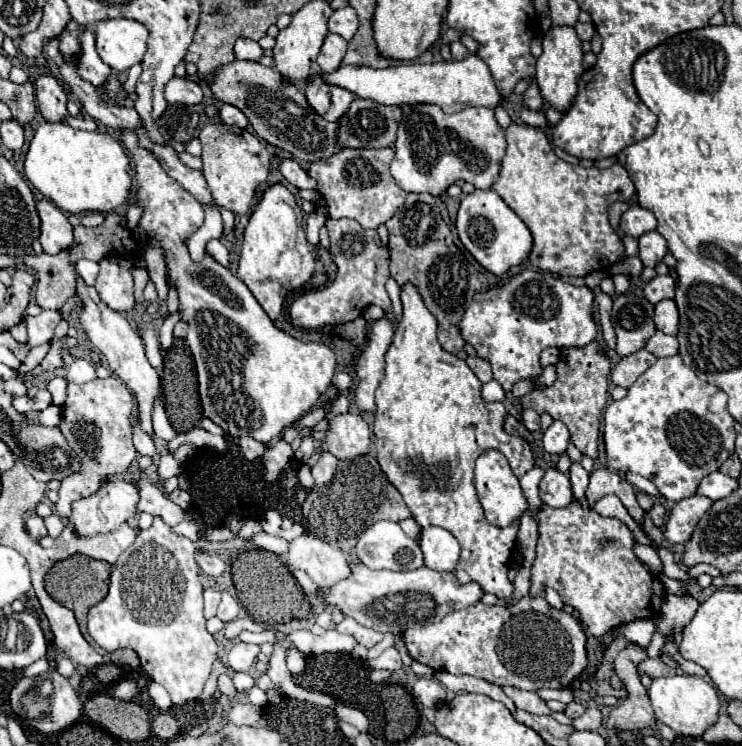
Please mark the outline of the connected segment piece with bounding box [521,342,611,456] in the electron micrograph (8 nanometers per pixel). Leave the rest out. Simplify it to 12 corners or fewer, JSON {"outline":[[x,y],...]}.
{"outline":[[597,342],[563,350],[523,408],[561,420],[597,456],[611,364]]}

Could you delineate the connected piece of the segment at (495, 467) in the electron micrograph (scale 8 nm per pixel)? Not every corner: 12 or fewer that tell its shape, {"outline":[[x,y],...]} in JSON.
{"outline":[[487,450],[475,464],[475,490],[493,526],[521,510],[521,486],[507,458]]}

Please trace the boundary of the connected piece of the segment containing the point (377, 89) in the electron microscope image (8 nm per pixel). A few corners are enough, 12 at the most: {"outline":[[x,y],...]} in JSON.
{"outline":[[487,64],[339,66],[323,82],[377,104],[497,108]]}

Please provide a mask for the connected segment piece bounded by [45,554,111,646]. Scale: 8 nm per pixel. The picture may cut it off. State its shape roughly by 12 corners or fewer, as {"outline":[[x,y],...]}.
{"outline":[[73,554],[45,588],[75,610],[85,640],[87,614],[109,590],[111,564]]}

